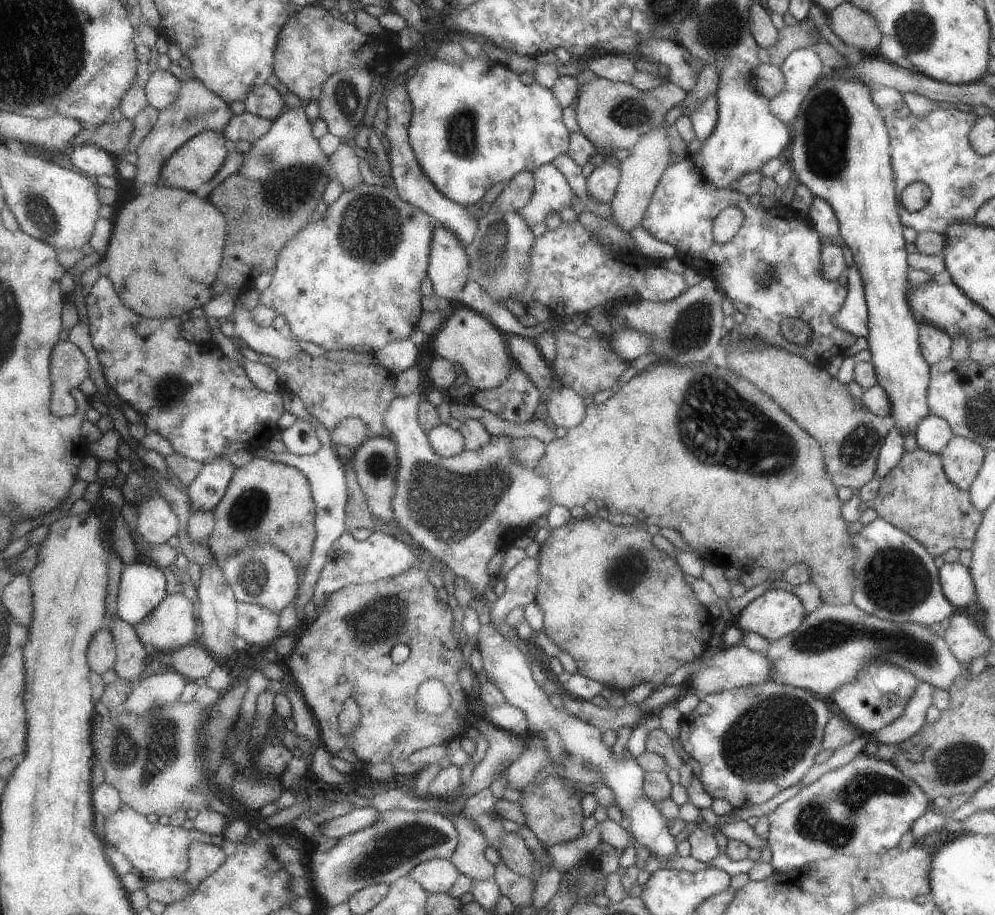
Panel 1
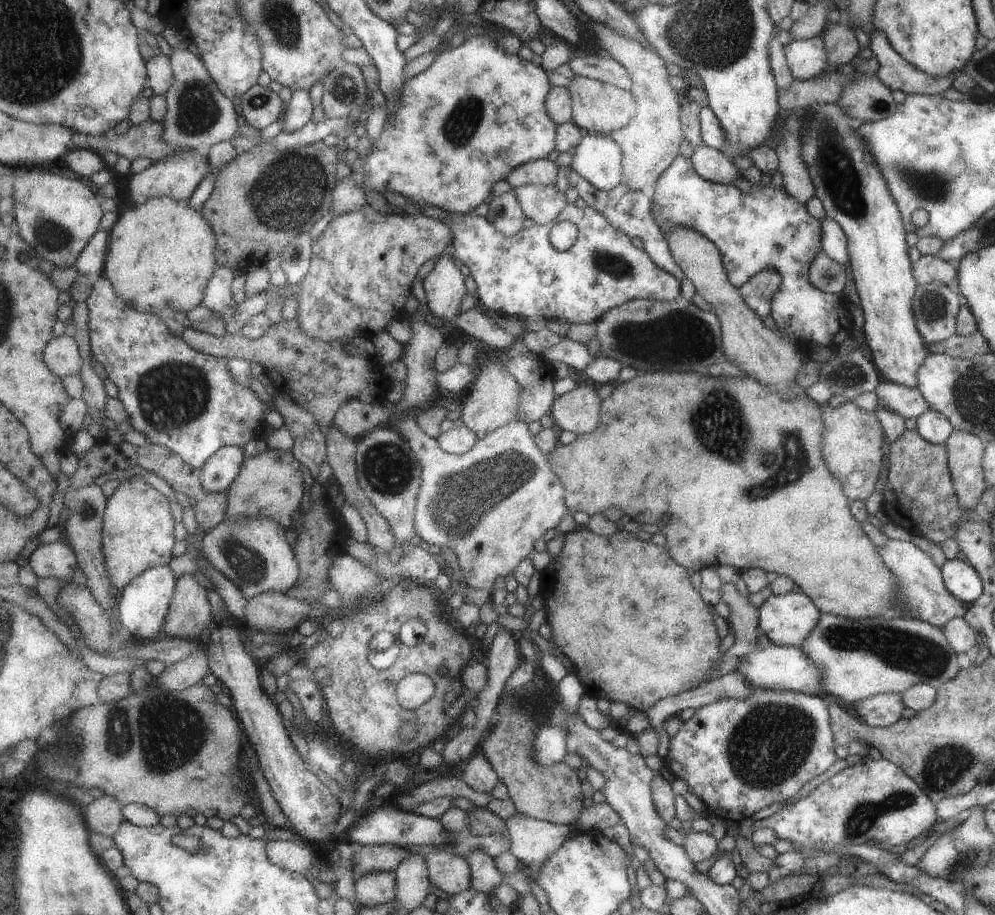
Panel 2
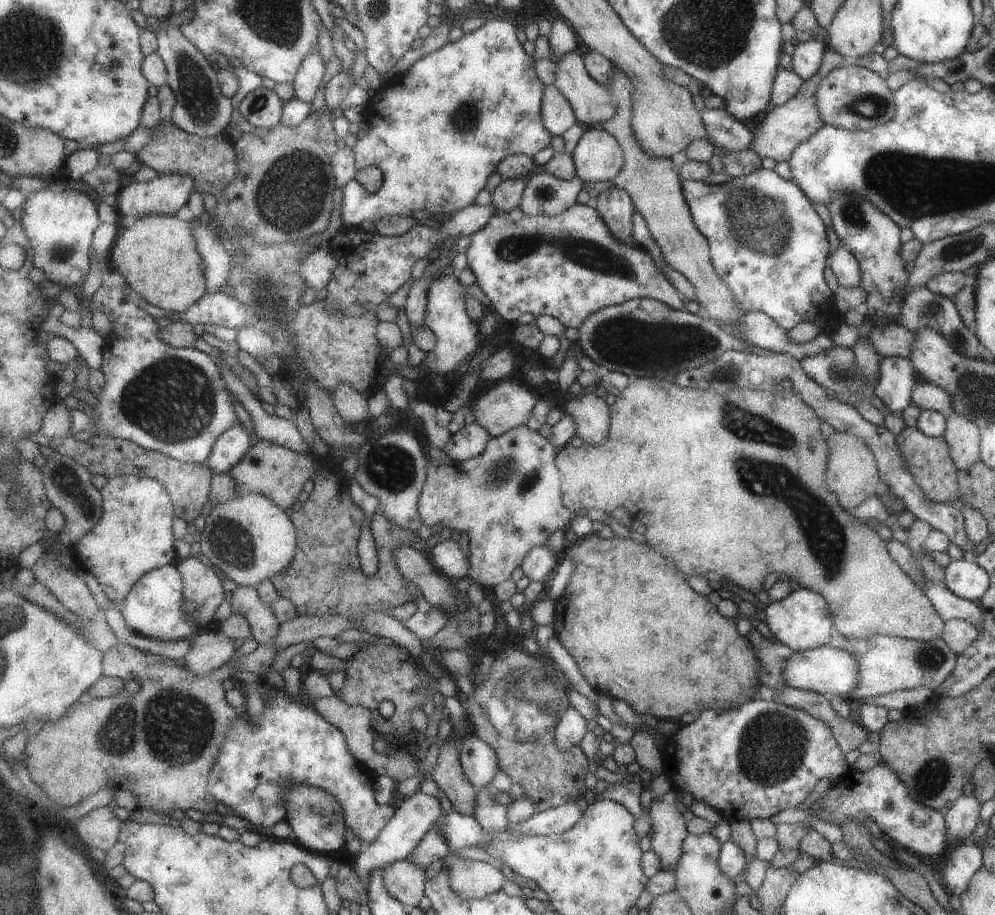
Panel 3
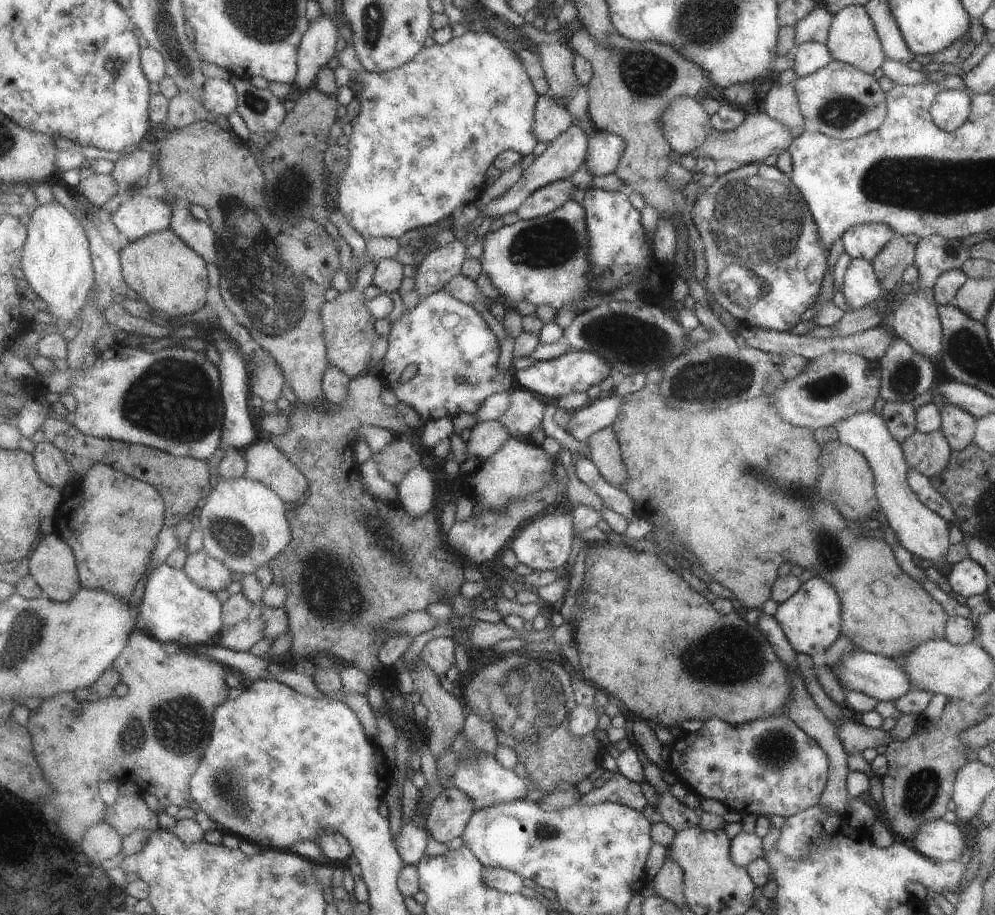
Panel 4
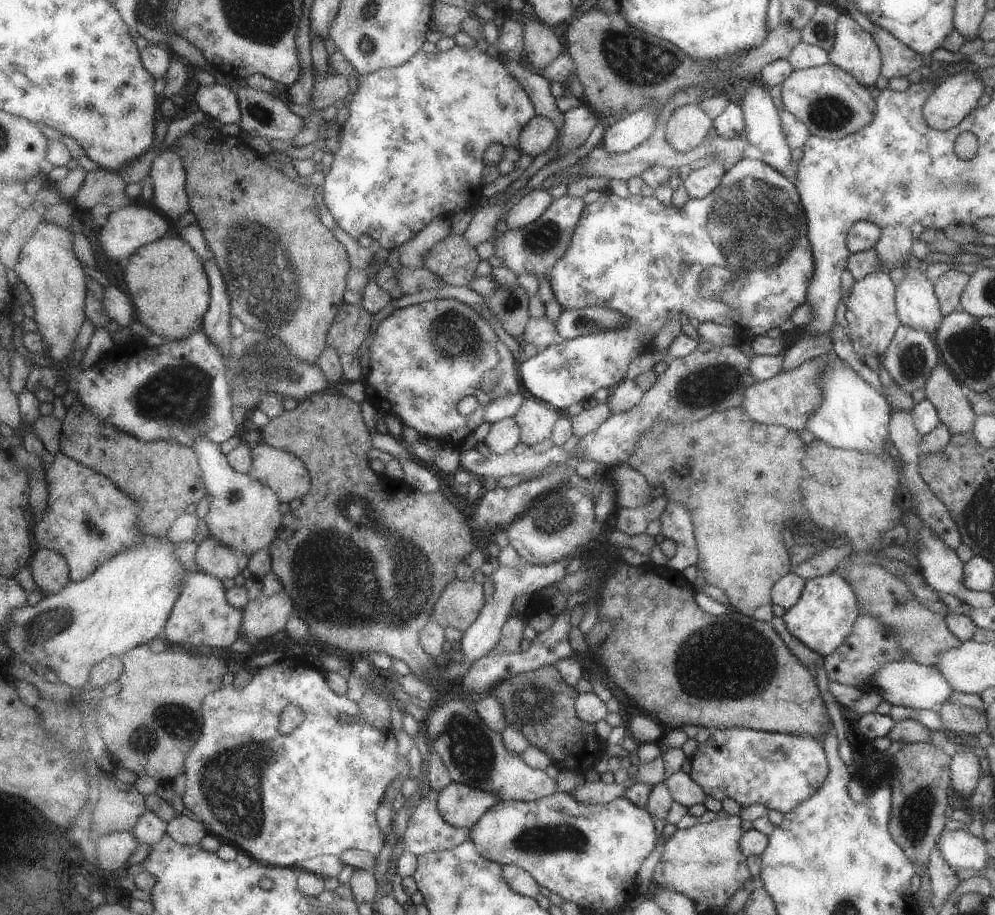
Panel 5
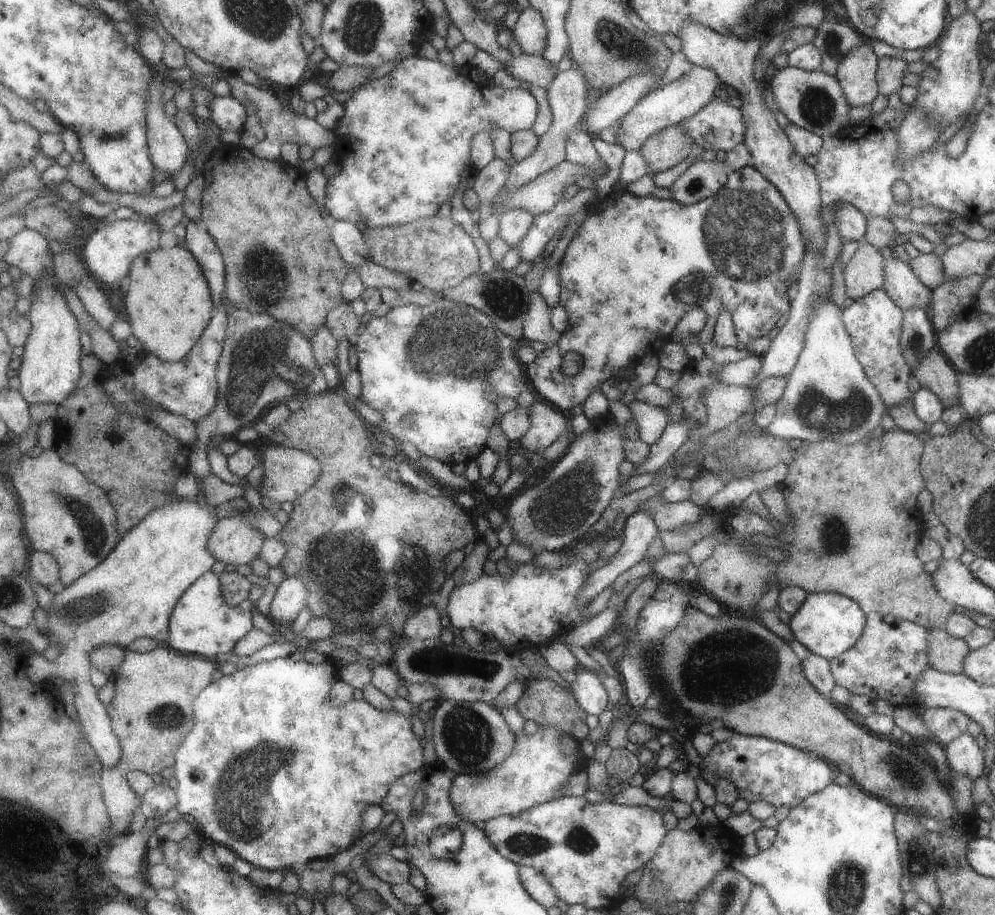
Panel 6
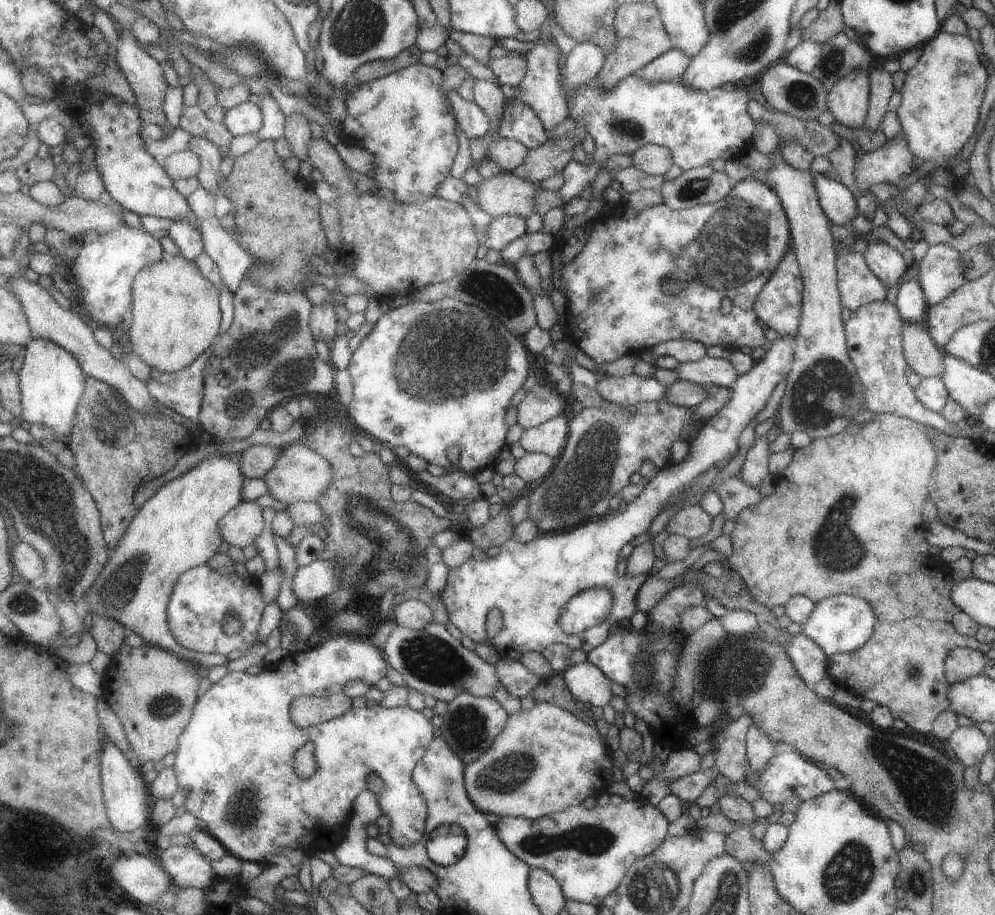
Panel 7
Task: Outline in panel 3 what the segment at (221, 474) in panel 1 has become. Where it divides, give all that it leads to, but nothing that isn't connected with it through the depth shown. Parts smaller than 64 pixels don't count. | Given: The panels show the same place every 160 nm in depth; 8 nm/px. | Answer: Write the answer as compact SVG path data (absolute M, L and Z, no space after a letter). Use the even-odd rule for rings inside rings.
M238 420L215 443L211 456L206 460L217 475L229 473L237 466L249 452L255 434L249 432Z

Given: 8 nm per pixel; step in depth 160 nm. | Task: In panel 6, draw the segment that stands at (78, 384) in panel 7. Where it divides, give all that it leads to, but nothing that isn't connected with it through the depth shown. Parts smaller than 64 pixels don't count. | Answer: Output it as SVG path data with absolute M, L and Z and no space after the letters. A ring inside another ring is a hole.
M25 227L10 238L10 247L3 262L16 266L22 274L35 279L34 299L30 306L29 317L32 322L30 340L18 364L20 393L29 404L57 403L58 406L78 388L81 378L81 332L78 321L65 302L59 289L54 256L49 250L49 240L39 231Z

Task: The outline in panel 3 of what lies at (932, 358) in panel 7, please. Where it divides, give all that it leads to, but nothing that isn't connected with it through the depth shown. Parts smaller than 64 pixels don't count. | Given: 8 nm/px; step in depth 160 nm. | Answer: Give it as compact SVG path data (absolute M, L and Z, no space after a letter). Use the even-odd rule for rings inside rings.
M947 413L942 439L957 471L978 461L979 435L974 422L955 413Z

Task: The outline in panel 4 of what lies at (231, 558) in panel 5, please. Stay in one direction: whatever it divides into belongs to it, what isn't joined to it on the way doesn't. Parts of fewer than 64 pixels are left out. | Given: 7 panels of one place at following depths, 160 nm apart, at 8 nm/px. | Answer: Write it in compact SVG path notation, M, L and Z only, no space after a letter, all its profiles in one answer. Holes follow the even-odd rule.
M203 549L189 555L183 570L193 582L217 594L231 586L232 570Z

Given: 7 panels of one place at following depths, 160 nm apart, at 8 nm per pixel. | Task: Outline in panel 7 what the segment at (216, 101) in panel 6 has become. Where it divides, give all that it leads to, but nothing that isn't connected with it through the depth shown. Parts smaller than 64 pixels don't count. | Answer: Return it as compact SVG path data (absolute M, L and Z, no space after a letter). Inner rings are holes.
M251 101L242 102L226 111L223 124L232 136L257 134L262 127L263 111Z

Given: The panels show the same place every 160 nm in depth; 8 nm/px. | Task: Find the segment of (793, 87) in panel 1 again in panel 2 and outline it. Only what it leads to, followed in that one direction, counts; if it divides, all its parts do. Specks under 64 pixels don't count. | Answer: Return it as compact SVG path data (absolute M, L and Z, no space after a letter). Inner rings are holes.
M821 37L791 39L783 48L793 79L804 81L823 73L828 65Z

